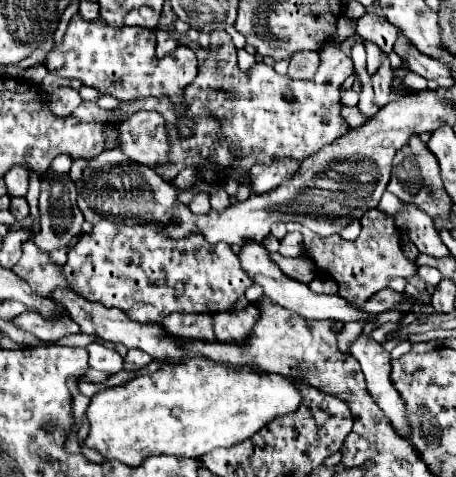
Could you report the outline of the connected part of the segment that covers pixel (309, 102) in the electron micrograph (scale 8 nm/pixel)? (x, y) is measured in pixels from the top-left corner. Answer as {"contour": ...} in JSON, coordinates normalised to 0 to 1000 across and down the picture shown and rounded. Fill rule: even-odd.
{"contour":[[[509,86],[461,105],[447,140],[419,180],[406,184],[397,210],[410,226],[406,247],[423,247],[428,256],[428,277],[419,289],[397,289],[384,277],[379,256],[388,231],[366,201],[300,205],[274,214],[261,226],[257,247],[292,239],[309,226],[344,231],[349,239],[357,239],[375,285],[371,344],[366,352],[344,352],[357,377],[379,377],[406,348],[423,344],[432,352],[511,356],[502,361],[502,369],[529,382],[529,361],[542,361],[559,344],[599,344],[625,331],[664,340],[761,277],[765,264],[743,239],[743,180],[761,159],[774,155],[774,126],[743,96],[721,92],[702,107],[700,147],[682,168],[643,168],[634,159],[616,159],[581,130],[564,130],[542,155],[524,151],[518,109]],[[629,180],[643,189],[643,218],[621,210],[621,189]]]}

